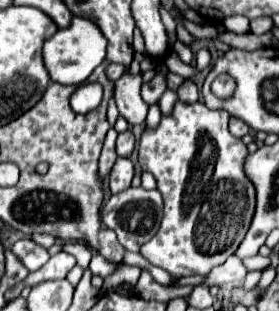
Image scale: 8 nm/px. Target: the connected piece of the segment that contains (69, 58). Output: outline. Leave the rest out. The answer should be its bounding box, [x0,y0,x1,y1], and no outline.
[43,16,105,86]

